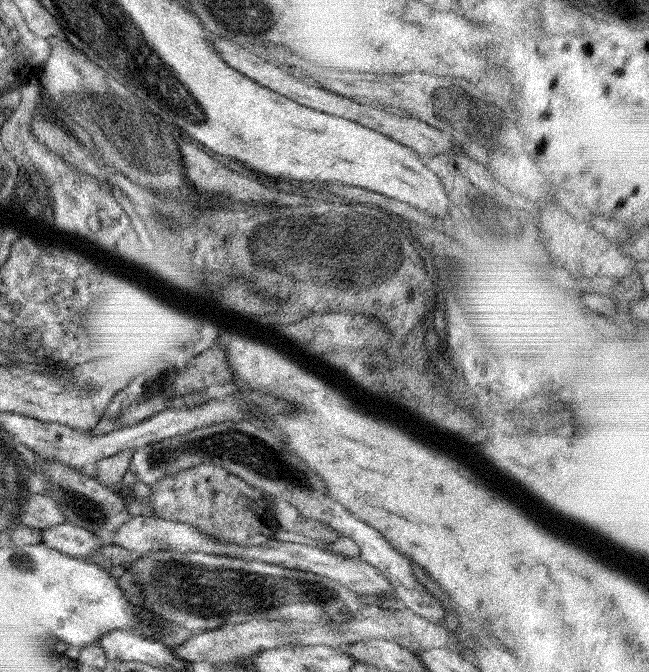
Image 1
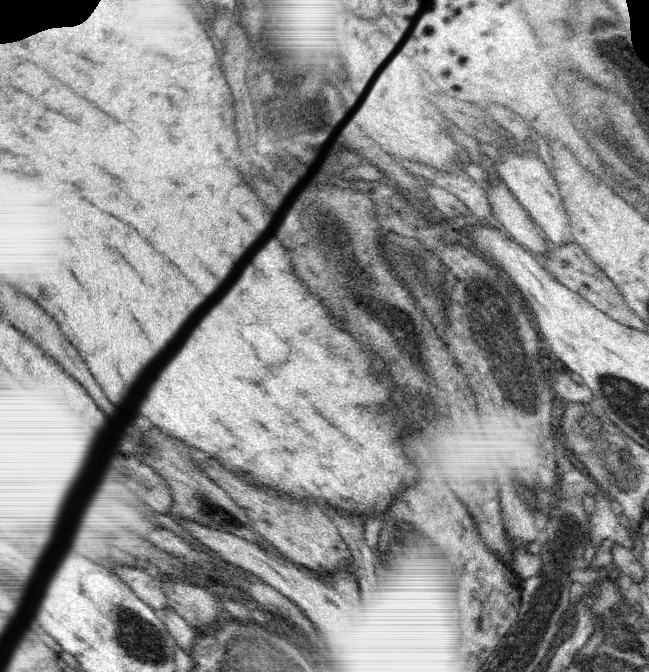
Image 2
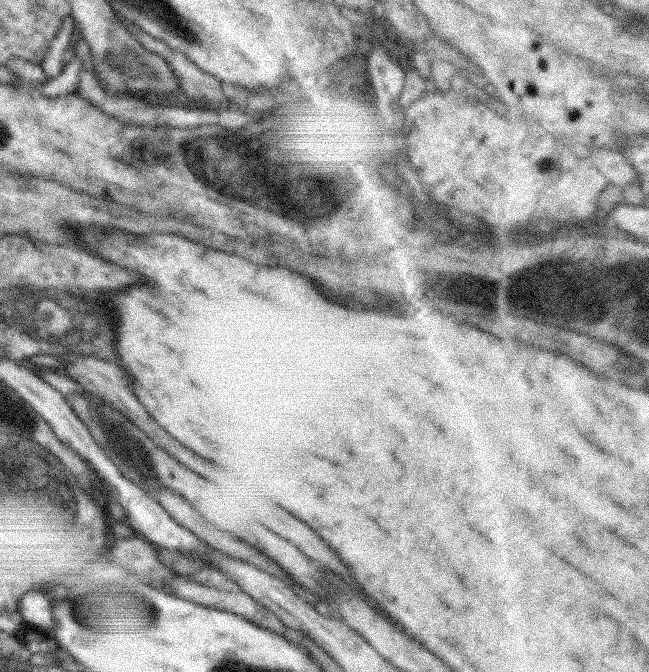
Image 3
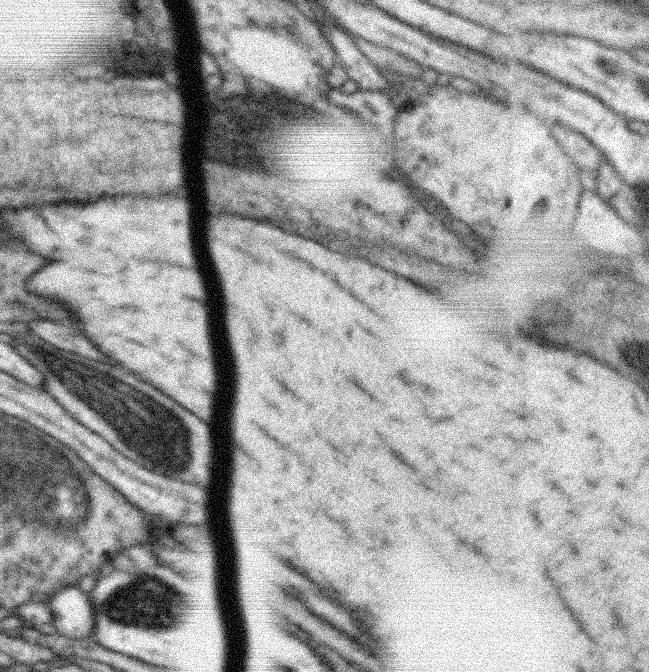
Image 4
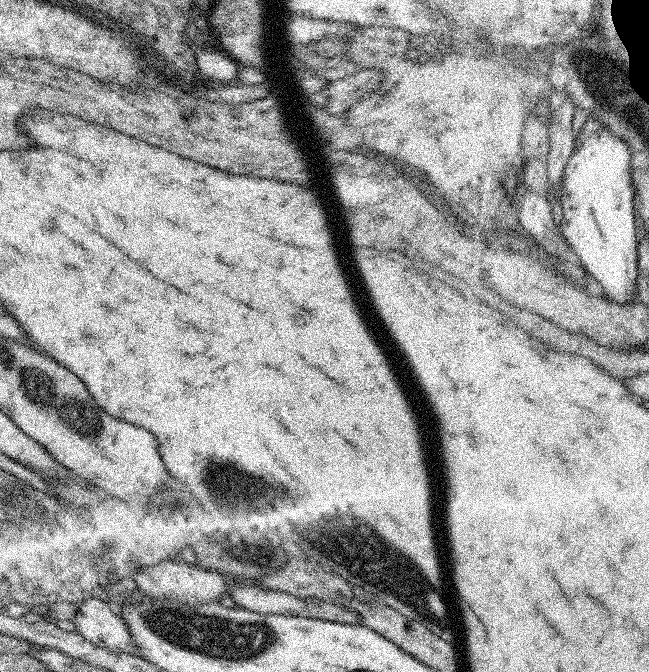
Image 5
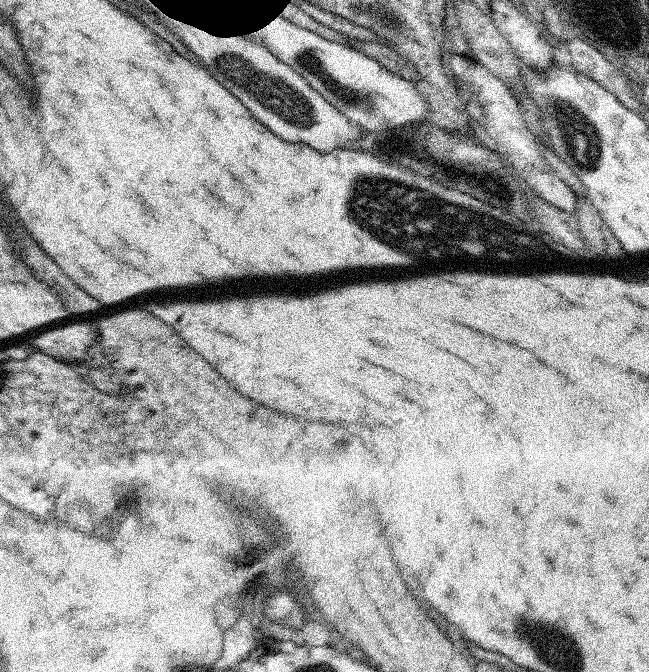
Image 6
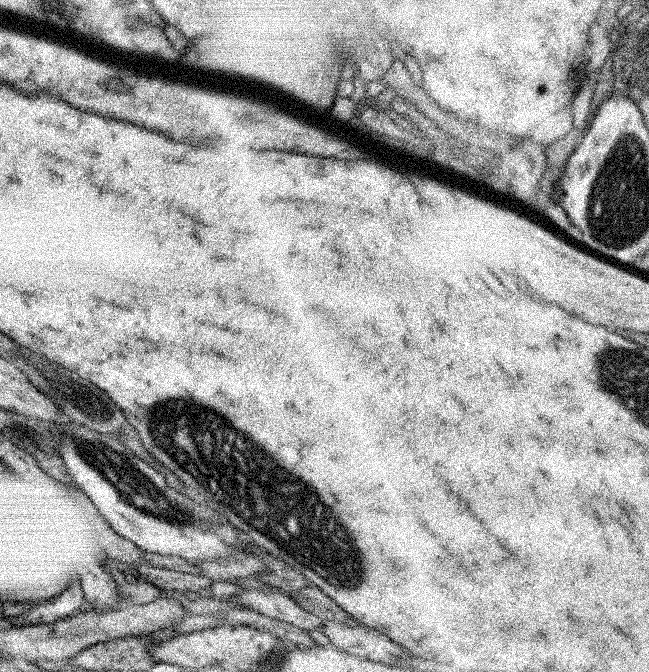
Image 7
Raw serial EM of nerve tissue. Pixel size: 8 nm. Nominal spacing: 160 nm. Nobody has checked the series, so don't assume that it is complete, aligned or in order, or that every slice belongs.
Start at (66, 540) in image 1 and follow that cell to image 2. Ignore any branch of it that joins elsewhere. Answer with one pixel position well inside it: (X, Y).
(143, 583)

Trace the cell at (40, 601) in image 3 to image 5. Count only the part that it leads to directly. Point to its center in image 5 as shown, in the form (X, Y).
(97, 622)

